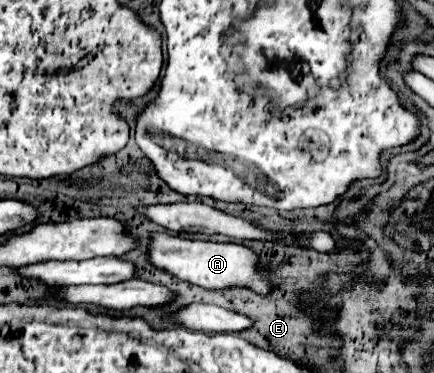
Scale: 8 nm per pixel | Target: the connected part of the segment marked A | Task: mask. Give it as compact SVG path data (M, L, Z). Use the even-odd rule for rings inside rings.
M153 232L149 238L147 258L155 268L175 276L177 280L187 280L203 288L247 286L259 294L267 294L271 288L271 280L257 272L255 254L243 244L215 244L215 242L187 240L167 232Z

